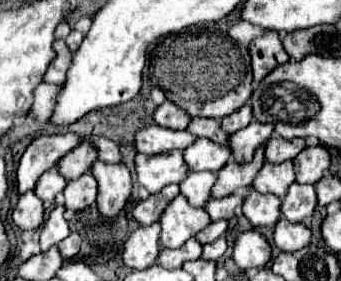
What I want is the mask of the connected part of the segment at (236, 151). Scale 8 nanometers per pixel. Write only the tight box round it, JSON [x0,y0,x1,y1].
[227,121,273,163]

